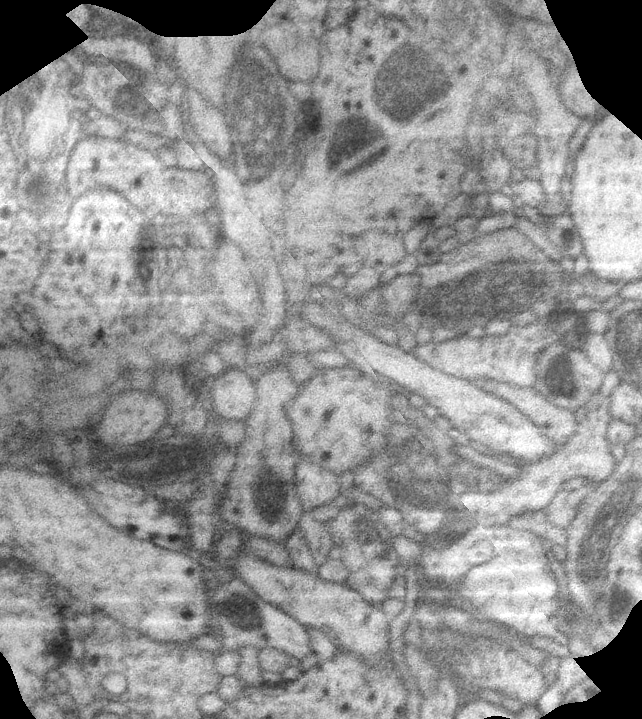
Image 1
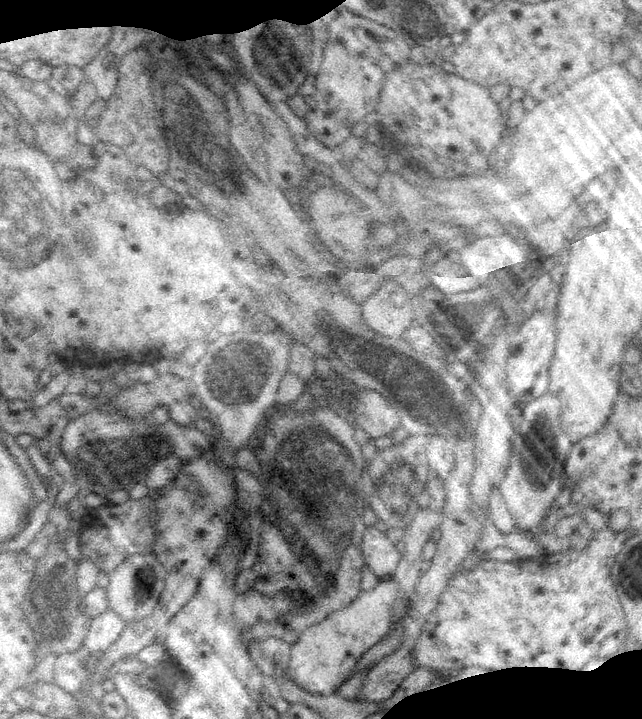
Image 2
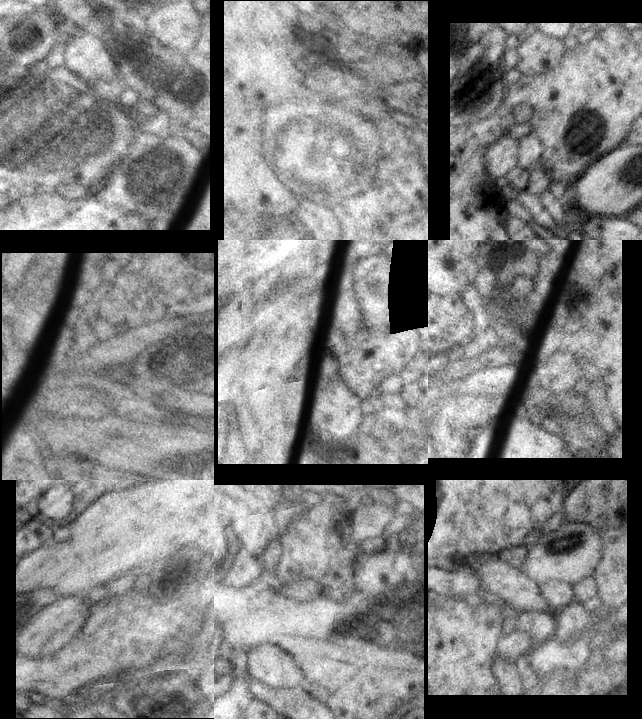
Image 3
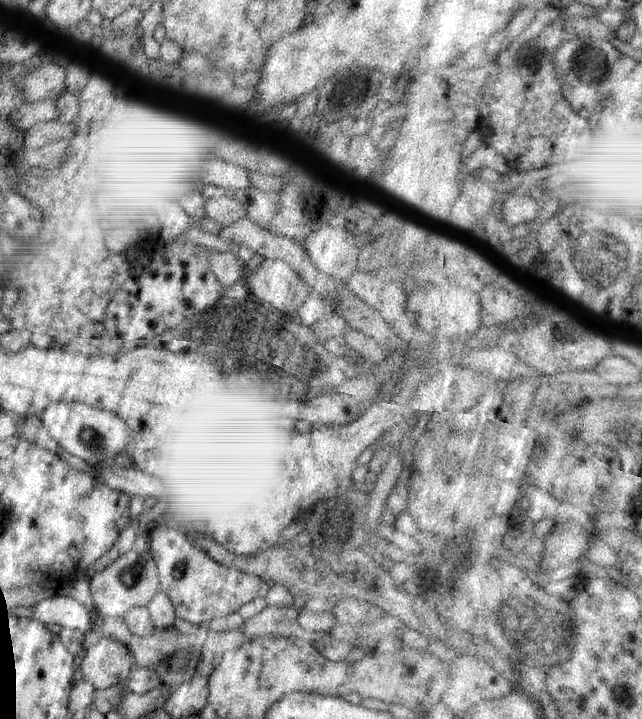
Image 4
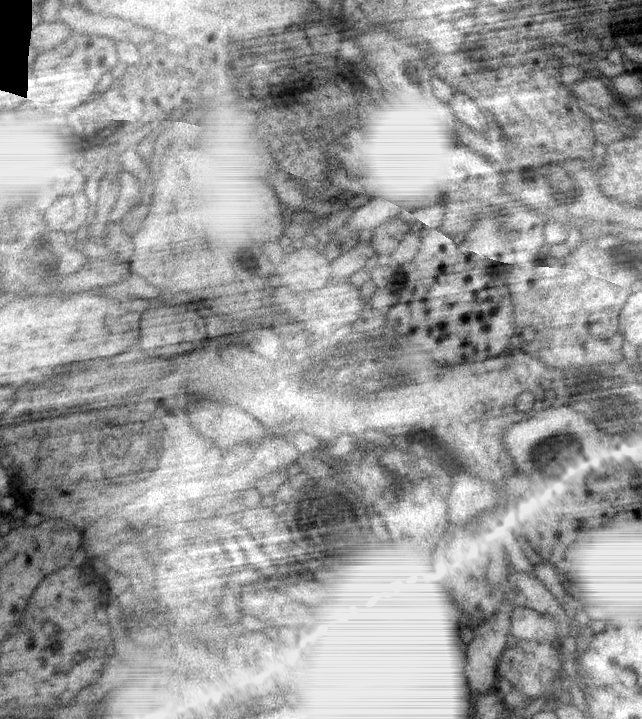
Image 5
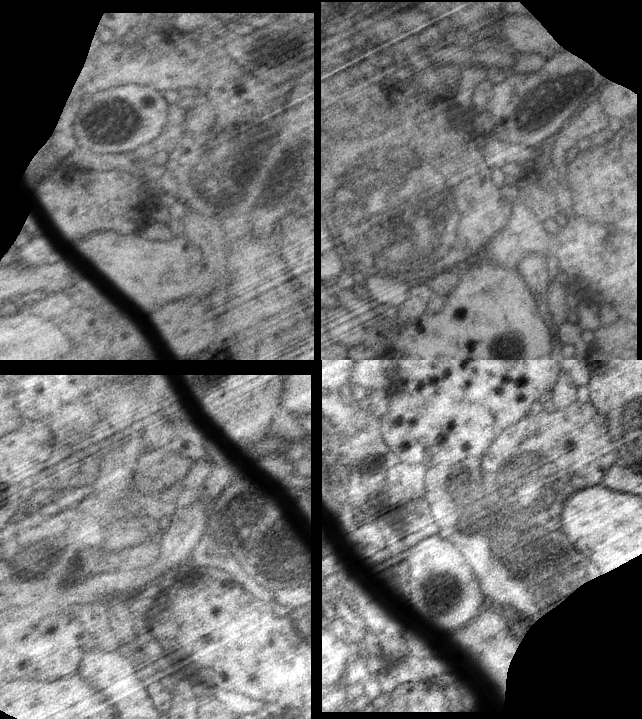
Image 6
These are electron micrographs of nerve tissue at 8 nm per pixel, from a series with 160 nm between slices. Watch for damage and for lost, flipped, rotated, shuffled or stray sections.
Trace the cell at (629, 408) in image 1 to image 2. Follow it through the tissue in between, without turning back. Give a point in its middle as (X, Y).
(105, 628)

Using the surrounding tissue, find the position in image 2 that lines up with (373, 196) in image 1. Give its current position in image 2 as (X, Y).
(187, 294)

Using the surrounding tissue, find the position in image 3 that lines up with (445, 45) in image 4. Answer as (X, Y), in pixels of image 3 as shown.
(267, 266)

